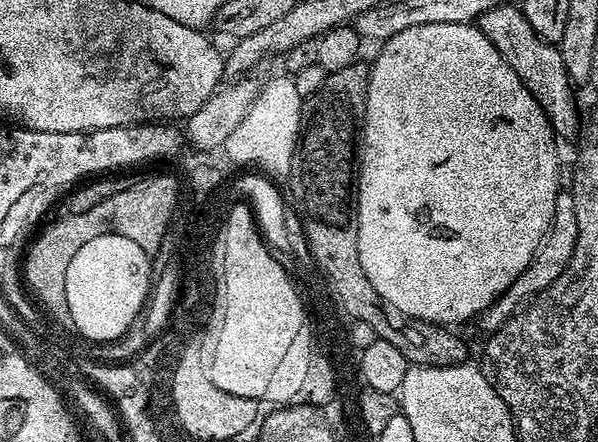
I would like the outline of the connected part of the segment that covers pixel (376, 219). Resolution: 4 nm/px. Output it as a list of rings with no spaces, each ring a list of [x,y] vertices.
[[[443,22],[409,27],[408,30],[402,30],[394,37],[388,37],[379,48],[382,49],[379,50],[374,64],[371,63],[369,65],[370,77],[368,78],[368,94],[366,95],[366,115],[362,119],[360,151],[356,156],[356,199],[358,201],[357,225],[360,266],[364,266],[364,274],[368,278],[368,282],[372,282],[376,294],[380,294],[380,298],[384,298],[384,302],[396,306],[396,310],[400,310],[404,315],[410,316],[414,320],[427,320],[433,324],[458,326],[454,324],[462,324],[465,320],[470,319],[470,321],[473,321],[481,316],[485,308],[495,304],[505,294],[508,286],[512,286],[512,282],[516,282],[516,278],[520,278],[520,274],[524,274],[524,270],[530,265],[536,250],[542,244],[542,239],[546,237],[546,231],[550,229],[550,223],[552,222],[552,214],[556,210],[556,198],[560,191],[560,185],[558,185],[557,144],[559,141],[556,139],[556,133],[550,124],[549,117],[544,114],[544,110],[536,102],[536,98],[532,98],[528,86],[524,86],[524,82],[520,82],[520,74],[516,74],[516,70],[512,70],[512,66],[508,66],[508,62],[504,62],[504,58],[500,58],[500,50],[496,50],[496,46],[492,46],[492,42],[488,42],[488,38],[484,38],[484,34],[473,23],[453,24],[452,22]]]

